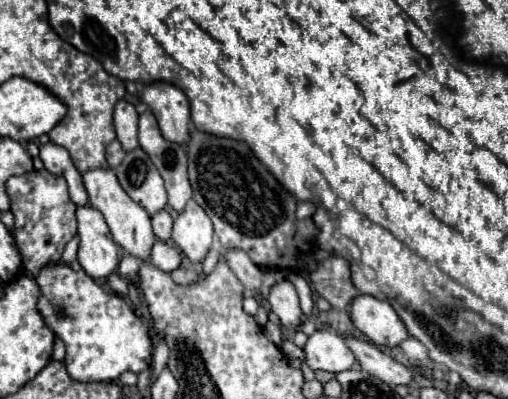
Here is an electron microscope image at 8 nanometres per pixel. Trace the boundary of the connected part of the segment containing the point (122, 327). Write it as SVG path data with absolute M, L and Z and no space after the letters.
M55 263L47 265L39 271L37 283L41 287L41 297L37 309L43 313L47 325L53 329L57 337L63 339L65 343L65 363L67 371L75 381L117 381L121 373L133 371L141 373L149 369L151 355L153 355L153 335L151 335L151 325L145 317L139 317L133 309L133 305L113 293L105 291L101 285L97 285L83 269L73 271L69 265Z

